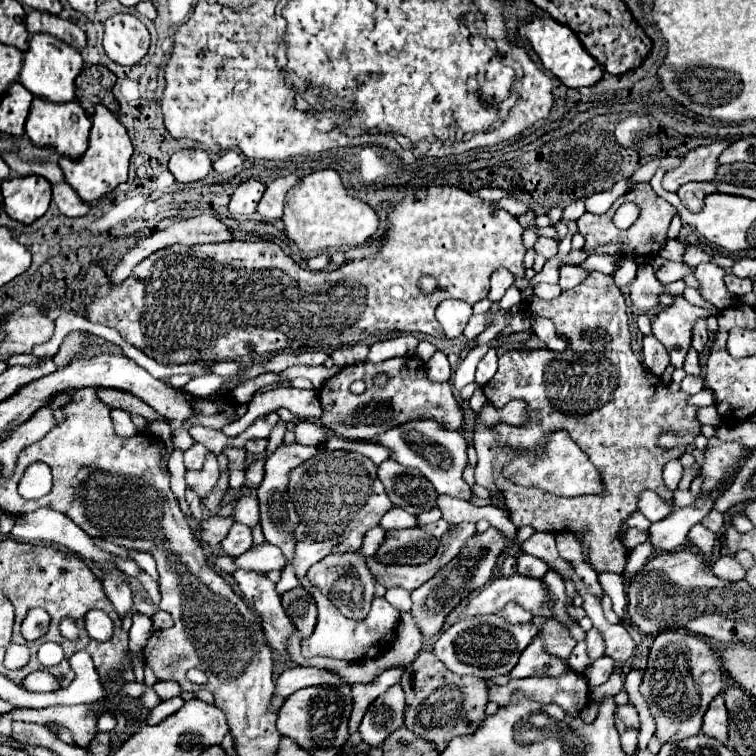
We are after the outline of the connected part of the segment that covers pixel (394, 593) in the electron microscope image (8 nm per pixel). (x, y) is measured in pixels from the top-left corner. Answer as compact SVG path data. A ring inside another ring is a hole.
M390 588L384 596L396 610L400 612L406 612L412 604L410 604L410 592L404 590L404 588Z

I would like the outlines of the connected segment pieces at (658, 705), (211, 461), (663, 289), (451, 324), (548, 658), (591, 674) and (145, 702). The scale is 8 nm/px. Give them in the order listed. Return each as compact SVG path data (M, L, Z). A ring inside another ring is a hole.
M666 630L654 638L648 654L648 666L640 692L656 718L656 736L660 742L684 740L698 734L702 716L712 698L722 692L722 668L716 652L688 630Z
M212 452L208 454L208 460L206 460L206 464L204 464L204 468L200 472L186 472L186 484L194 492L214 490L218 478L220 478L220 468L218 468L216 456Z
M650 264L638 266L638 274L634 282L630 284L630 300L638 312L648 312L660 306L660 296L670 294L670 296L682 296L686 290L686 284L682 280L672 282L672 284L662 284Z
M444 300L436 310L436 318L442 324L444 334L448 338L460 336L470 316L472 316L472 306L462 300Z
M532 642L522 652L522 670L520 670L520 664L514 666L514 670L510 672L510 678L528 678L528 676L556 678L556 676L562 676L564 670L568 670L568 664L564 660L560 660L558 656L546 654L538 642Z
M602 656L602 658L598 658L596 662L592 662L592 664L584 670L582 676L586 678L588 686L594 688L594 686L604 684L612 672L614 672L614 662L610 662L610 658Z
M148 688L142 696L140 696L140 704L144 706L144 708L148 708L148 710L152 710L154 706L158 706L160 704L160 696L152 690L152 688Z

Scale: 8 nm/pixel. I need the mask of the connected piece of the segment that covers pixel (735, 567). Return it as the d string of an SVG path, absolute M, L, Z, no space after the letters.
M728 554L728 556L720 556L718 560L714 560L712 564L712 572L716 576L720 576L722 580L730 580L730 582L736 582L736 580L742 580L746 570L738 564L738 560L734 558L734 554Z

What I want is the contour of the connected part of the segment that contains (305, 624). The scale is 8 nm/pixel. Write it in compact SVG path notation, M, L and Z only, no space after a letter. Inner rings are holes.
M298 586L282 596L282 606L292 624L298 628L300 636L308 638L314 632L316 624L316 604L312 596L302 586Z

